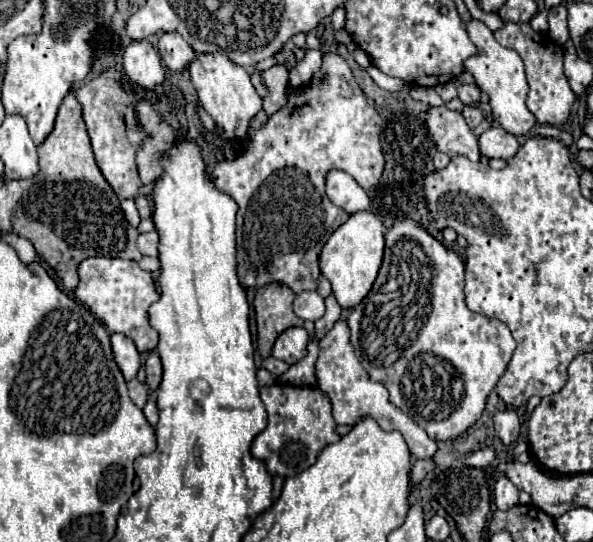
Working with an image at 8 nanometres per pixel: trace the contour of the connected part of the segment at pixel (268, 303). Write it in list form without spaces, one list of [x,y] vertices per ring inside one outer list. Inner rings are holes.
[[[270,282],[256,290],[254,312],[258,326],[258,352],[262,358],[270,356],[272,344],[280,332],[304,324],[304,320],[300,320],[292,310],[294,300],[296,294],[280,282]]]

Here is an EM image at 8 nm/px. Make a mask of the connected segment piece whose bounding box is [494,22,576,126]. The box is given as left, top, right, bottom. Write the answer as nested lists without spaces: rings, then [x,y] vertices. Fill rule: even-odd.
[[[506,22],[500,30],[494,32],[494,38],[500,44],[516,50],[520,54],[520,58],[524,60],[526,76],[528,76],[528,84],[530,84],[528,108],[536,116],[538,124],[562,126],[566,122],[566,118],[570,116],[572,104],[576,100],[572,88],[568,86],[568,80],[564,76],[564,70],[562,70],[562,60],[564,60],[562,48],[548,34],[540,34],[540,32],[532,30],[530,24]]]

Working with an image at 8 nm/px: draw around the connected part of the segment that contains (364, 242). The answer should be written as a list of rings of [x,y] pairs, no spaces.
[[[372,212],[352,214],[328,238],[320,252],[320,274],[332,284],[332,294],[342,308],[358,306],[370,292],[384,254],[384,226]]]

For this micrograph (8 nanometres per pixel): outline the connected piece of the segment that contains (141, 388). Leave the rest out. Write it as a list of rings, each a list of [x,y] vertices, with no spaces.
[[[136,378],[128,382],[128,394],[130,394],[130,400],[138,406],[138,408],[144,408],[146,400],[148,400],[148,392],[146,392],[146,386],[140,384]]]

